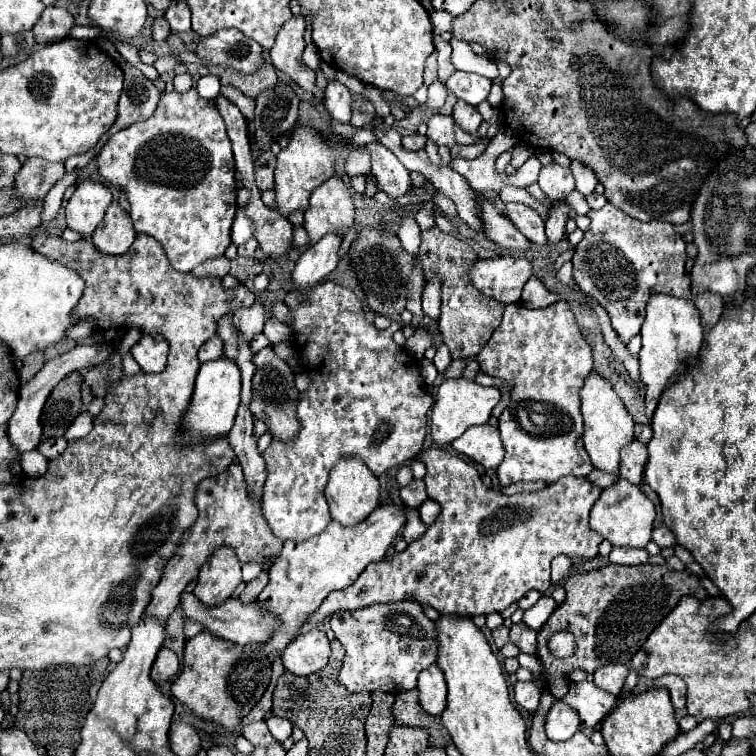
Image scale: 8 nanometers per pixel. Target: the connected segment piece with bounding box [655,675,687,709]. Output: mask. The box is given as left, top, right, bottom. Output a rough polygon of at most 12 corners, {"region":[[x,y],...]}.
{"region":[[677,675],[655,679],[655,687],[667,687],[673,707],[683,709],[687,687]]}

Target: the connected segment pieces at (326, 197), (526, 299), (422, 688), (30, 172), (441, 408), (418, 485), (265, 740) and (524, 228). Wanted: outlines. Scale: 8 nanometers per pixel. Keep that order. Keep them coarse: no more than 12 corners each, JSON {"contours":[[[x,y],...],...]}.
{"contours":[[[337,177],[311,193],[303,227],[309,245],[347,233],[355,207]],[[531,277],[521,301],[527,309],[541,309],[559,301],[539,279]],[[439,665],[421,671],[419,701],[431,715],[445,709],[447,685]],[[29,157],[15,179],[27,205],[65,175],[63,163]],[[445,379],[431,411],[431,437],[451,443],[485,425],[501,391]],[[423,479],[401,489],[405,507],[417,509],[425,499]],[[265,721],[249,723],[241,735],[253,745],[275,743]],[[505,203],[511,223],[537,245],[545,245],[545,223],[523,203]]]}

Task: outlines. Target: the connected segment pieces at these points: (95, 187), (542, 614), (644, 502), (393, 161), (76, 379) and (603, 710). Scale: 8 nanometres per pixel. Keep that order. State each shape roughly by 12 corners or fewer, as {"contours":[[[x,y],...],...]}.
{"contours":[[[83,179],[65,205],[67,227],[91,235],[113,201],[105,183]],[[541,597],[525,611],[523,623],[539,631],[557,603]],[[627,479],[601,491],[591,529],[647,547],[653,501]],[[381,143],[367,145],[371,173],[391,201],[413,189],[409,171]],[[69,373],[45,403],[45,437],[61,437],[81,413],[81,373]],[[591,681],[569,685],[563,701],[579,713],[581,727],[595,727],[617,697]]]}

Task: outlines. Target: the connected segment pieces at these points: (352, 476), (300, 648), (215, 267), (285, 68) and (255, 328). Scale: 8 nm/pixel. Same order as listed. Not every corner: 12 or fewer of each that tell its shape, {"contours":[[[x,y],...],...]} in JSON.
{"contours":[[[339,459],[325,497],[341,525],[379,503],[379,481],[361,459]],[[317,627],[281,653],[293,675],[311,675],[329,661],[329,639]],[[209,259],[191,271],[197,277],[229,273],[229,259]],[[307,19],[279,29],[271,63],[301,89],[317,95],[315,73],[301,59]],[[265,307],[235,309],[233,323],[251,341],[263,331]]]}

